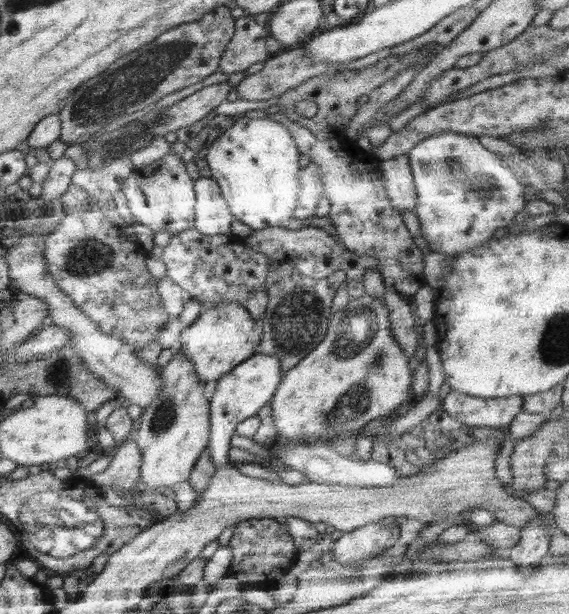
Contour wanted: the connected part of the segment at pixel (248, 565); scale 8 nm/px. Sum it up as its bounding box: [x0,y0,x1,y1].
[226,518,298,583]

